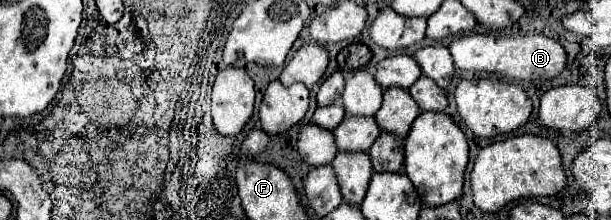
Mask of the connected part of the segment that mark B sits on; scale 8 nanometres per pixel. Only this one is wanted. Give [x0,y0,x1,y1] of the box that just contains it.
[450,34,566,80]

